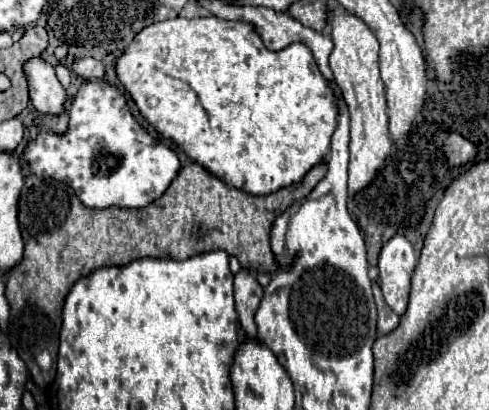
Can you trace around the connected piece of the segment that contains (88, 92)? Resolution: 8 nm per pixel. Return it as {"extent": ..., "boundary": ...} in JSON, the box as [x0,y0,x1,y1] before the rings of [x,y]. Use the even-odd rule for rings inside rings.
{"extent":[23,81,179,207],"boundary":[[[83,81],[71,103],[69,131],[63,137],[39,133],[23,159],[37,177],[65,181],[85,207],[145,207],[163,195],[179,173],[177,153],[143,129],[131,115],[125,93],[109,81]]]}

